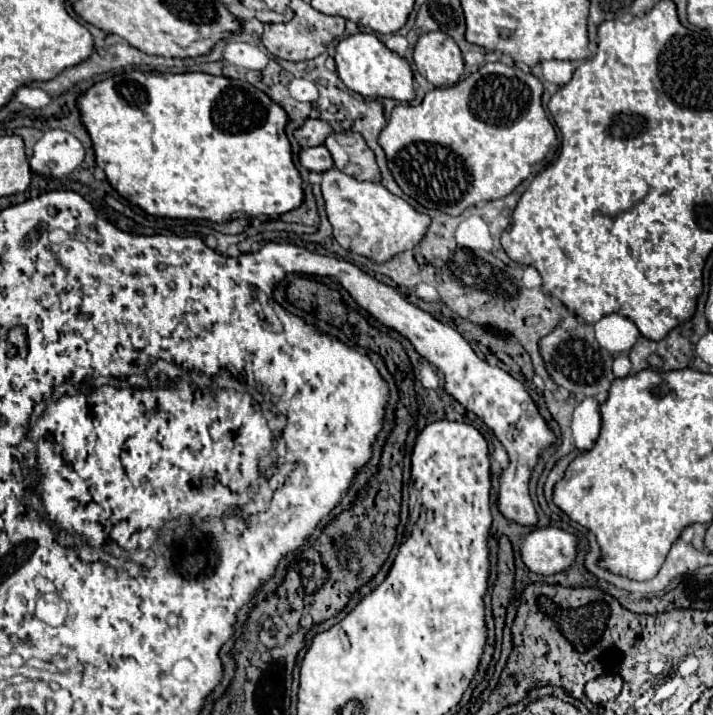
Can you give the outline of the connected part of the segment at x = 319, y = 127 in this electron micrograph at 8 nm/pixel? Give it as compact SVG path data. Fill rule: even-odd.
M306 119L302 127L298 127L294 131L296 141L300 143L300 147L316 147L322 145L324 139L332 133L330 125L322 119Z

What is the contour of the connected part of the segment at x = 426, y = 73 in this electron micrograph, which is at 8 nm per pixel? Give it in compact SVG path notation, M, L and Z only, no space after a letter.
M424 33L414 47L414 63L420 75L436 85L454 85L464 73L464 59L446 33Z

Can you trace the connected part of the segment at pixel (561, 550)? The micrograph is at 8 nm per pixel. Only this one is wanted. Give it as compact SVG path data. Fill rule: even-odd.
M534 527L522 537L520 557L534 573L560 573L576 557L576 537L556 527Z

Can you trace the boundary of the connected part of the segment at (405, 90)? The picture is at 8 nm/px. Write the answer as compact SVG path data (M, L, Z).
M356 33L342 39L336 47L336 71L342 83L362 97L392 97L398 101L412 101L414 87L412 87L412 69L404 57L386 49L372 33Z

